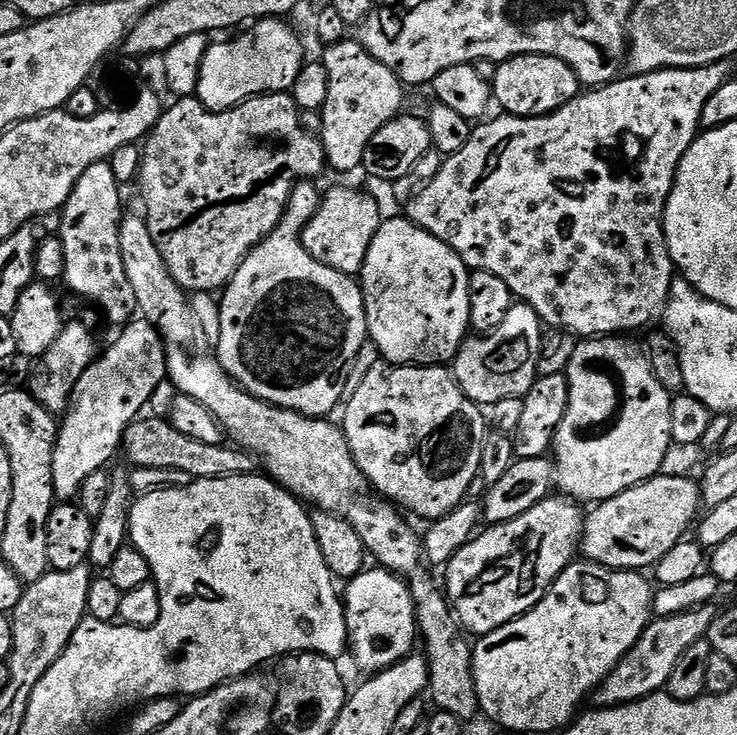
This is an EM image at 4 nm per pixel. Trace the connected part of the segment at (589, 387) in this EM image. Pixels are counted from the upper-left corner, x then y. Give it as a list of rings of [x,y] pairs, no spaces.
[[[620,334],[601,336],[599,338],[584,338],[577,343],[574,350],[574,358],[570,358],[570,366],[566,373],[570,398],[566,406],[566,414],[556,431],[554,441],[554,484],[563,495],[577,502],[585,502],[584,500],[592,500],[591,502],[609,500],[618,494],[622,494],[627,488],[633,488],[642,482],[646,482],[663,469],[660,467],[664,464],[664,455],[667,454],[668,448],[671,449],[673,447],[672,435],[670,434],[670,406],[672,405],[673,393],[668,392],[663,388],[661,382],[658,382],[647,355],[640,348],[639,352],[628,340],[631,339],[625,338]]]

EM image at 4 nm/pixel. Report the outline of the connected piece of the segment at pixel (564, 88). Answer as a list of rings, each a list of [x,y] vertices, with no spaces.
[[[511,56],[508,60],[501,60],[497,63],[497,73],[491,82],[492,95],[497,105],[501,104],[503,111],[509,116],[547,116],[549,112],[557,112],[562,106],[566,106],[571,100],[581,95],[582,85],[580,79],[574,74],[574,70],[566,62],[562,62],[553,56]]]

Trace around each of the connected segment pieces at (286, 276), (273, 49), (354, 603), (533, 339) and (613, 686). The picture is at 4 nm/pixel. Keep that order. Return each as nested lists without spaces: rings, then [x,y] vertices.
[[[303,180],[294,190],[294,194],[288,203],[288,209],[278,222],[278,226],[268,235],[261,244],[249,252],[246,259],[238,266],[234,278],[228,283],[227,288],[223,289],[220,300],[220,337],[216,340],[215,355],[218,357],[220,365],[224,371],[236,381],[240,387],[244,388],[251,396],[257,396],[260,400],[265,400],[267,404],[274,404],[277,408],[289,408],[291,412],[301,412],[303,416],[314,416],[317,418],[327,417],[328,412],[332,412],[341,407],[350,385],[348,376],[352,373],[352,366],[360,359],[365,351],[364,343],[369,343],[368,319],[366,318],[366,306],[364,305],[364,289],[353,277],[342,274],[330,266],[322,266],[318,258],[310,258],[310,254],[304,249],[304,243],[300,240],[300,233],[308,225],[308,219],[316,212],[316,207],[320,205],[322,196],[318,191],[317,185],[310,180]]]
[[[269,18],[251,25],[249,36],[240,36],[237,40],[228,40],[225,44],[209,43],[206,58],[202,58],[200,77],[195,95],[211,112],[225,112],[228,108],[238,106],[244,100],[255,96],[265,96],[267,92],[288,92],[304,68],[306,57],[296,32],[283,19]]]
[[[379,566],[369,567],[358,573],[352,580],[347,581],[343,589],[344,617],[348,627],[348,648],[350,656],[356,659],[358,667],[364,674],[375,674],[394,666],[400,660],[413,655],[412,643],[417,643],[418,629],[416,627],[416,603],[412,597],[412,590],[407,579],[401,578],[395,572],[389,572]]]
[[[513,303],[502,326],[487,334],[473,335],[460,345],[454,357],[454,375],[460,389],[481,406],[502,402],[502,398],[523,398],[538,378],[536,367],[540,357],[541,335],[540,315],[529,304]]]
[[[704,605],[680,615],[657,617],[649,624],[642,638],[624,656],[622,662],[593,693],[592,700],[597,707],[616,707],[629,704],[651,694],[659,693],[670,681],[682,658],[698,640],[707,637],[708,630],[718,615],[713,605]]]

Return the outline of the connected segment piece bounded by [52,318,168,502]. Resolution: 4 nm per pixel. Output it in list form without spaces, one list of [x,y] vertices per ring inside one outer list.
[[[133,319],[119,332],[120,337],[105,352],[103,349],[82,378],[78,378],[72,401],[59,421],[52,459],[52,485],[57,501],[75,501],[82,482],[86,482],[90,474],[109,467],[112,455],[121,451],[125,430],[145,411],[148,399],[159,390],[160,383],[165,383],[168,375],[164,341],[149,320]]]

